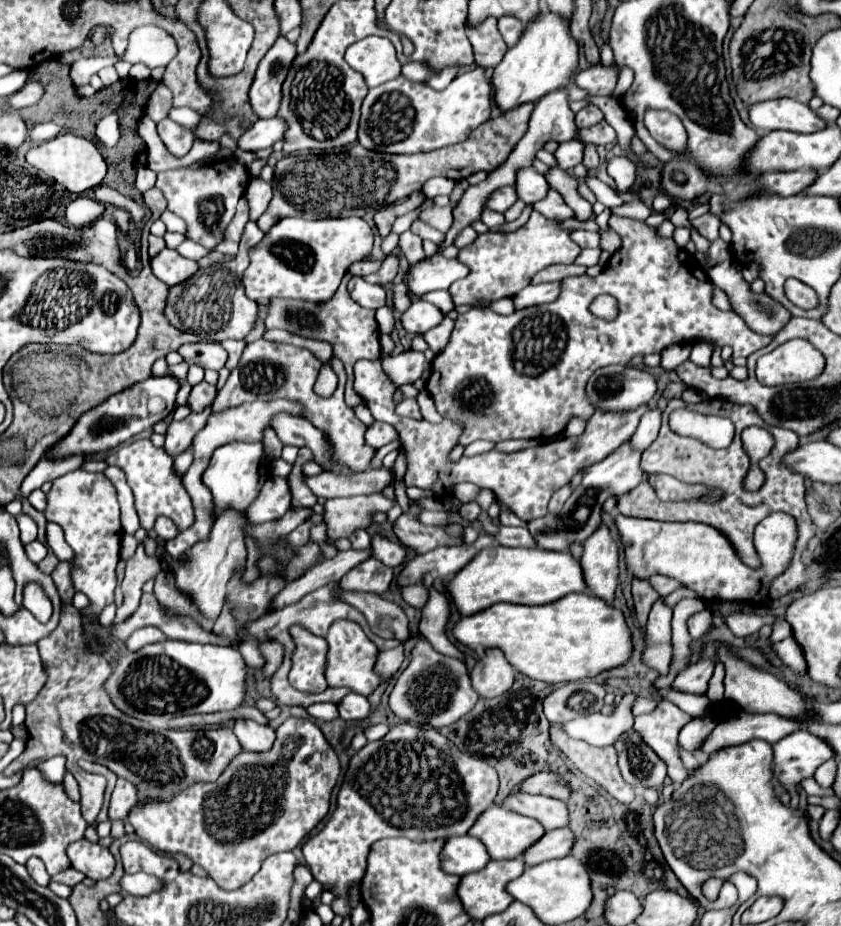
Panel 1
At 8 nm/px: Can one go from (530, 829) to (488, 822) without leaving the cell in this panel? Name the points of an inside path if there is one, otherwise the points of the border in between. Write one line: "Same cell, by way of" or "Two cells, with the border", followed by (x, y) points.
Same cell, by way of (509, 836)

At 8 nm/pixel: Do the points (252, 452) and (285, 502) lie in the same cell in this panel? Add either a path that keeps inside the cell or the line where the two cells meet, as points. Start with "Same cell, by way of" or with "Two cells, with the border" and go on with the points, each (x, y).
Two cells, with the border (245, 512), (258, 497), (265, 481), (268, 481), (268, 478), (271, 476)

